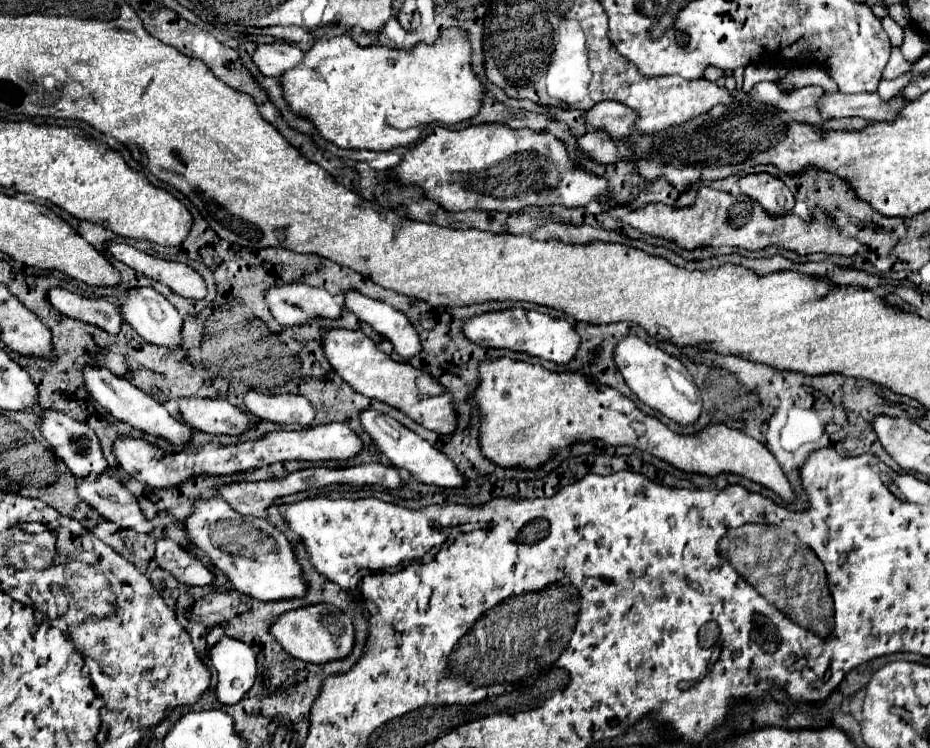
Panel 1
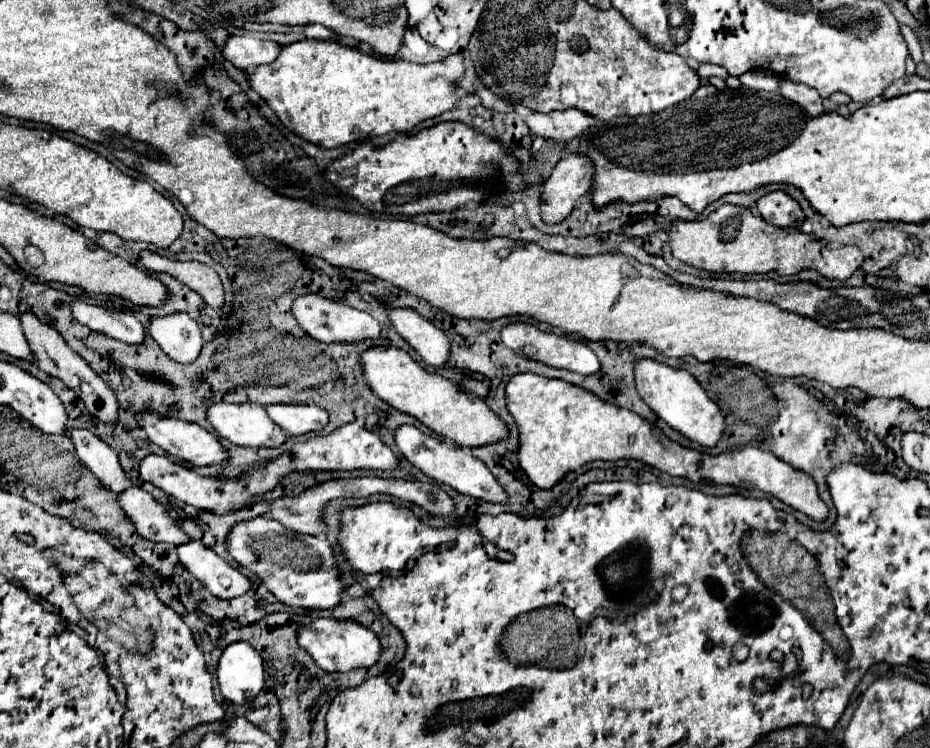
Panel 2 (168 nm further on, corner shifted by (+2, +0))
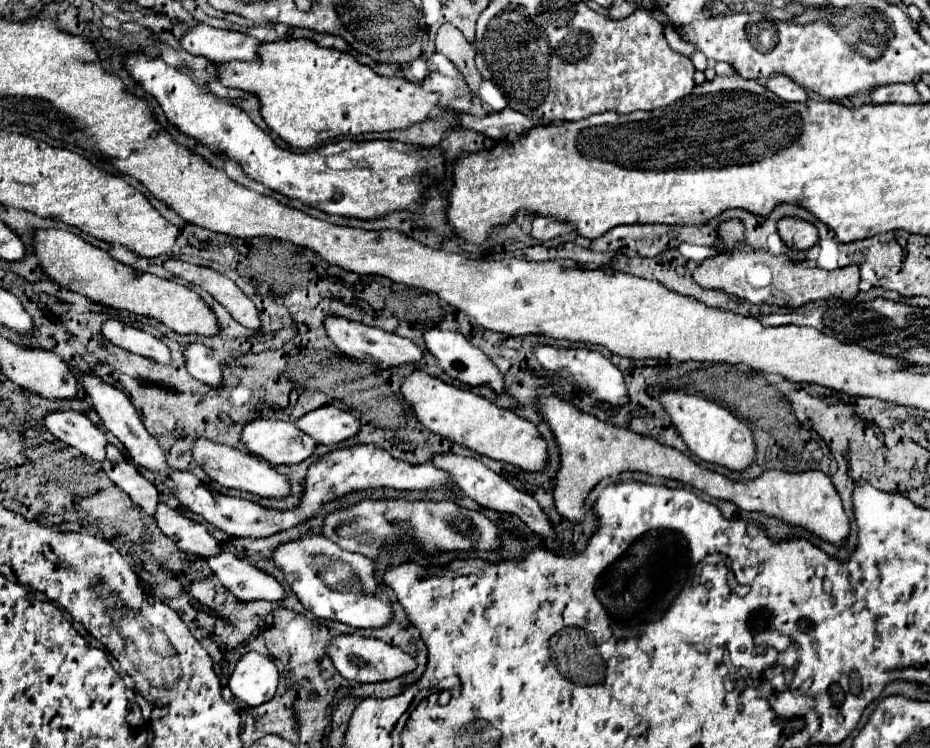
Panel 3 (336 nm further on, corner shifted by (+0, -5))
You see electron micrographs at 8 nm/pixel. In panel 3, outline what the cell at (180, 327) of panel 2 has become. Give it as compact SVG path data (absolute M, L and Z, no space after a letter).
M194 343L194 345L186 345L186 367L188 367L188 373L210 385L212 389L220 389L222 387L222 365L214 359L212 355L212 349L208 349L206 345L200 345L200 343Z

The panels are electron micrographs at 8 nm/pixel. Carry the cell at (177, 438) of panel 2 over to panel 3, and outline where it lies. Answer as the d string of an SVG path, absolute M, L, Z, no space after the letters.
M198 439L194 443L194 459L200 467L204 467L204 471L220 485L230 487L230 489L238 489L238 491L246 491L258 497L274 497L274 499L284 499L290 495L290 479L286 475L280 475L270 463L250 455L250 453L242 453L234 447L228 445L220 445L208 439Z

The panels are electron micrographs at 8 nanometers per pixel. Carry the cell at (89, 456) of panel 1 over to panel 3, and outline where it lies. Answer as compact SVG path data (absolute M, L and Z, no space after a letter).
M108 445L108 463L104 463L108 477L126 491L136 505L140 505L148 515L156 513L156 505L160 503L160 493L152 481L142 477L134 463L128 461L128 457L116 449L114 445Z

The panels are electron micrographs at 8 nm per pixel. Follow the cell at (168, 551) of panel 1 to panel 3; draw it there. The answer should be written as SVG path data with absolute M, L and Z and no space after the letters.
M222 551L220 555L206 559L206 565L240 601L282 601L288 597L282 583L252 563L242 561L234 553Z

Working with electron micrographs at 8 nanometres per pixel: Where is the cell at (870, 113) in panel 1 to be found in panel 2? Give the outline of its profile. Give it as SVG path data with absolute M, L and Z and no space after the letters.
M782 80L782 88L780 88L780 94L788 100L792 100L794 104L802 106L810 116L822 116L826 110L824 110L824 104L822 104L822 98L818 96L818 92L814 92L814 88L810 86L804 86L804 84L794 84L790 80Z

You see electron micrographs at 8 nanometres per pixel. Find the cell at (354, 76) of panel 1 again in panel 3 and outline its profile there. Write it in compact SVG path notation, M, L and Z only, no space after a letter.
M310 39L260 43L260 61L228 61L224 65L216 65L216 73L224 87L236 87L256 95L264 123L294 149L310 149L324 141L368 131L406 129L414 123L426 121L438 105L436 93L424 93L420 85L402 77L380 77L368 65L358 63L350 53L320 47Z

